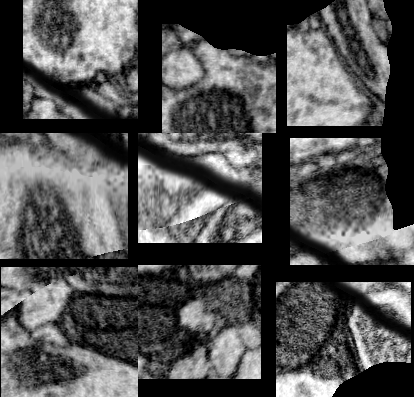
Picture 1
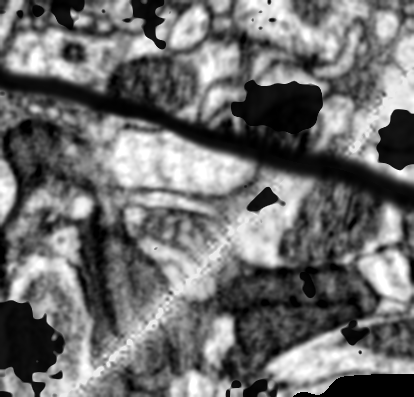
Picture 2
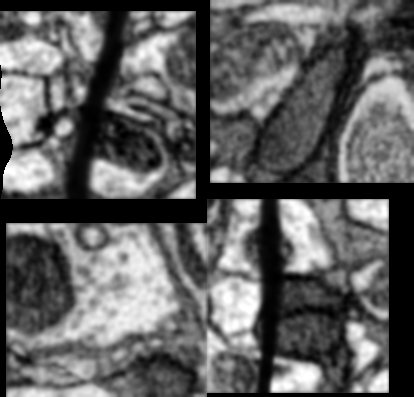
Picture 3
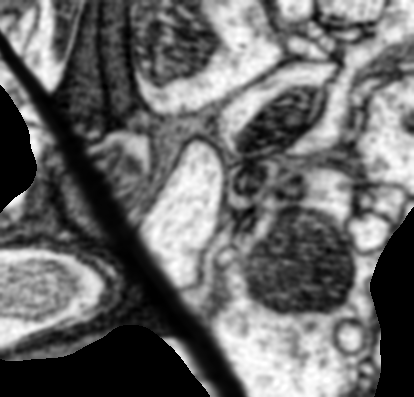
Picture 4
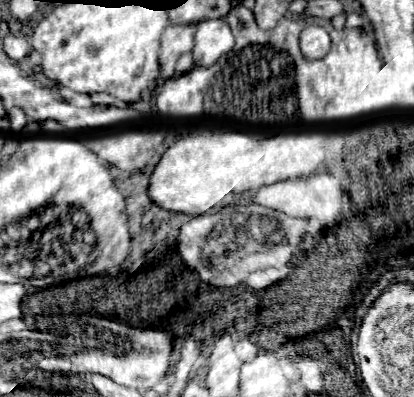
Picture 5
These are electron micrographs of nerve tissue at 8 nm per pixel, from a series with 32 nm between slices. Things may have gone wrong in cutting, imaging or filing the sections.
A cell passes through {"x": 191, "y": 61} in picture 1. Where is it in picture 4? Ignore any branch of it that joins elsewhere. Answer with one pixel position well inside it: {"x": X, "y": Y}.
{"x": 370, "y": 234}

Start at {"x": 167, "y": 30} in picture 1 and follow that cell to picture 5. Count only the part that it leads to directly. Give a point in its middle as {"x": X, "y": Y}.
{"x": 176, "y": 40}

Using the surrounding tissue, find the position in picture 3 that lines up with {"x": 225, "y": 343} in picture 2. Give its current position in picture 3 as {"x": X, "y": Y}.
{"x": 354, "y": 344}

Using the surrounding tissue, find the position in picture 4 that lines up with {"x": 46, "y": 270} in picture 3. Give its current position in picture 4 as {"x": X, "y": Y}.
{"x": 315, "y": 287}

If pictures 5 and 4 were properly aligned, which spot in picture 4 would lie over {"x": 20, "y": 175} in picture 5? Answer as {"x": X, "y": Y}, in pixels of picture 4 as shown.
{"x": 253, "y": 26}

